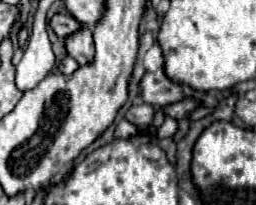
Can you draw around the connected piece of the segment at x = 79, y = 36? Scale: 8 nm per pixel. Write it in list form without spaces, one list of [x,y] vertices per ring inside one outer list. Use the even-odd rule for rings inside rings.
[[[81,26],[73,36],[65,38],[65,48],[71,58],[75,58],[79,64],[87,64],[93,60],[95,46],[93,46],[93,32],[89,26]]]

